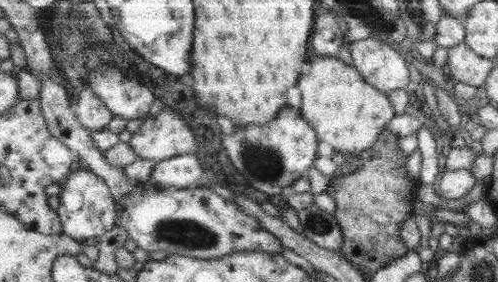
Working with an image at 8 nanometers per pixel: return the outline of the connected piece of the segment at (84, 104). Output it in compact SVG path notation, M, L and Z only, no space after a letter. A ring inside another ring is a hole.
M87 87L80 91L76 104L78 107L78 111L76 111L78 120L92 131L106 129L116 116L115 113L100 100L100 96Z

